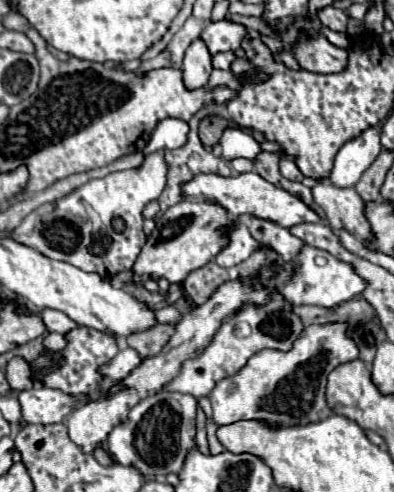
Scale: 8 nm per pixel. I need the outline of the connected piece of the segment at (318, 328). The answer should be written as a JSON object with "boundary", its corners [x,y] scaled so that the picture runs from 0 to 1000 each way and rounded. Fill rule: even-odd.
{"boundary":[[[784,661],[764,689],[728,717],[673,709],[632,730],[632,738],[591,766],[546,783],[530,811],[541,823],[541,860],[586,864],[596,856],[668,856],[688,872],[784,864],[835,843],[825,819],[830,754],[891,734],[911,722],[906,701],[876,685],[876,661]]]}

